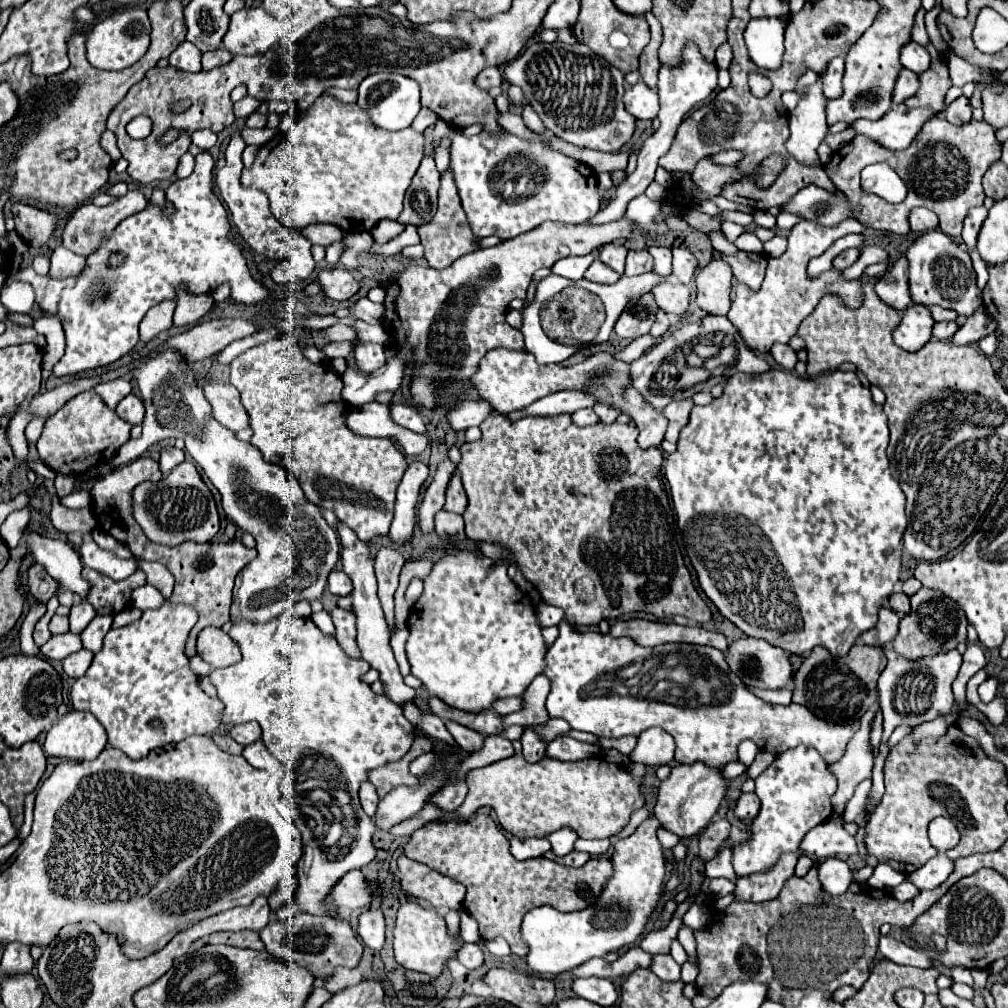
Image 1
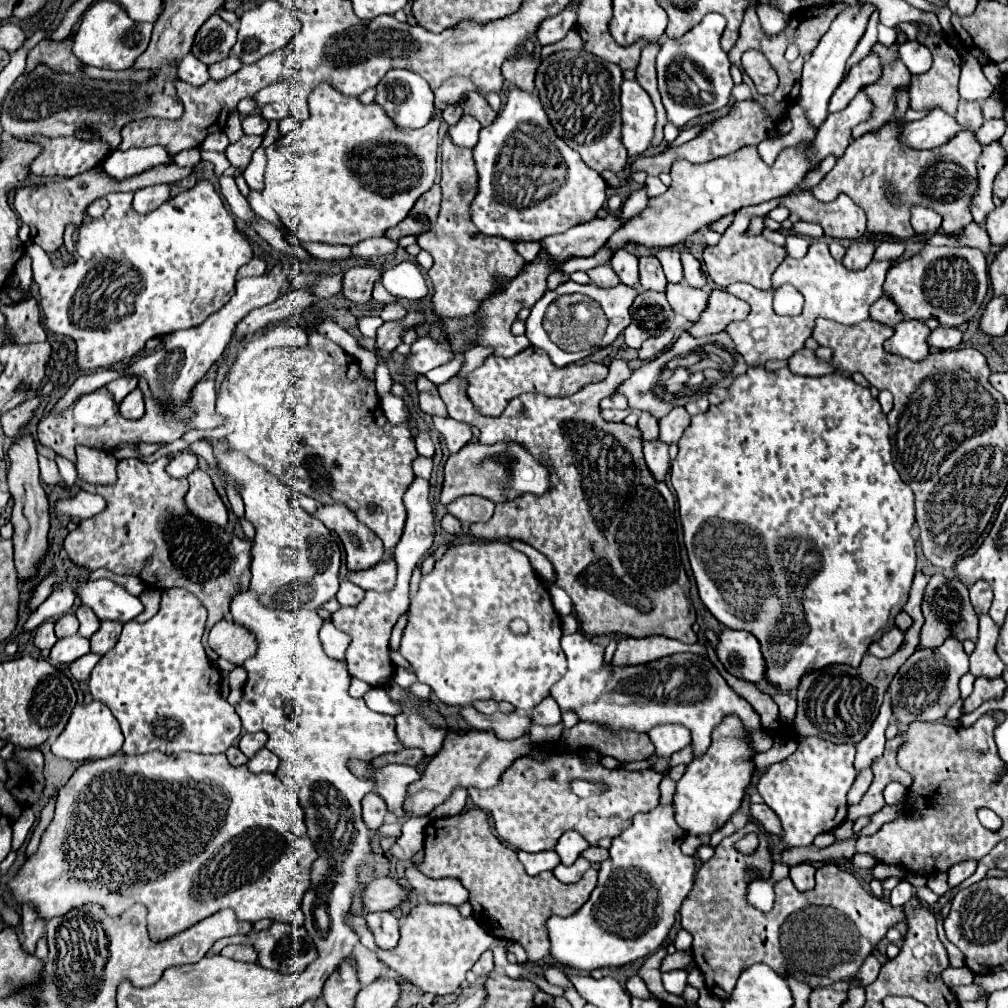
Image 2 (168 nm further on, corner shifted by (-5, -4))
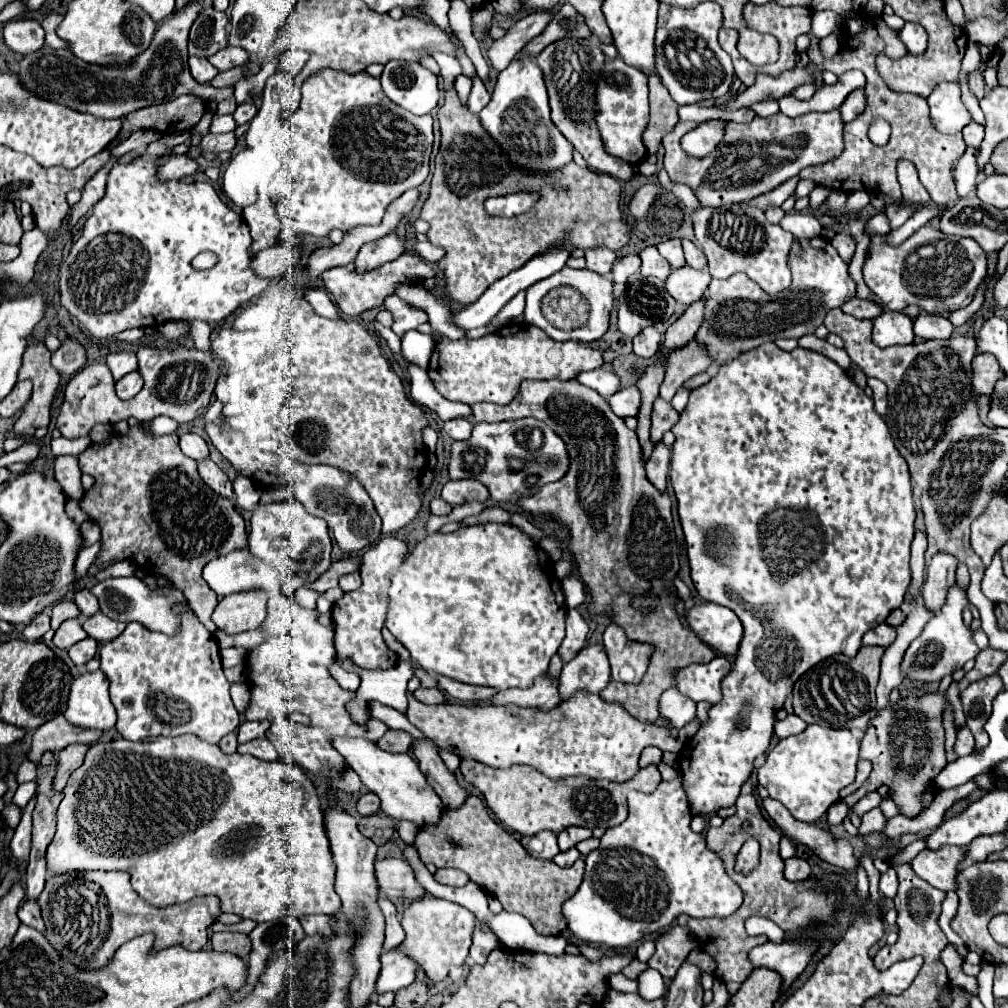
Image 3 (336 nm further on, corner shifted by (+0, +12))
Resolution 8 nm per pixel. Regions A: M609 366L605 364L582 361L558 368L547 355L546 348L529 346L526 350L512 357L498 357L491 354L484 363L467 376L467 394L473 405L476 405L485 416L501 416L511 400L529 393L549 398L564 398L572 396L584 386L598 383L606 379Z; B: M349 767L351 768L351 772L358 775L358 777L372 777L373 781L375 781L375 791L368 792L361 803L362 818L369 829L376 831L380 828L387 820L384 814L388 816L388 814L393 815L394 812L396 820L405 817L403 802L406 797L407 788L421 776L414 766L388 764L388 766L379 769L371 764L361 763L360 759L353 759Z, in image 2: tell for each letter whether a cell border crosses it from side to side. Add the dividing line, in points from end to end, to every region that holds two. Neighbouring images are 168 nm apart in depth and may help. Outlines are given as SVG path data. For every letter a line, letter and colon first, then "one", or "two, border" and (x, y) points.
A: one
B: two, border (375, 790), (384, 800), (389, 813)

